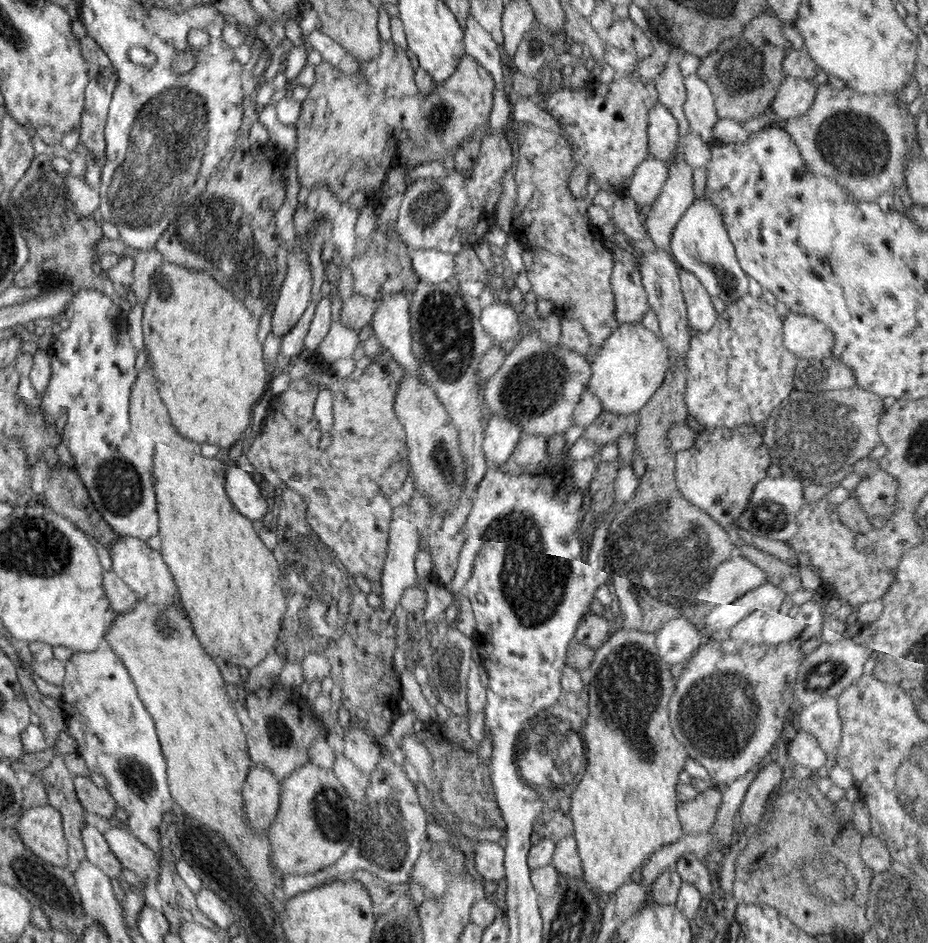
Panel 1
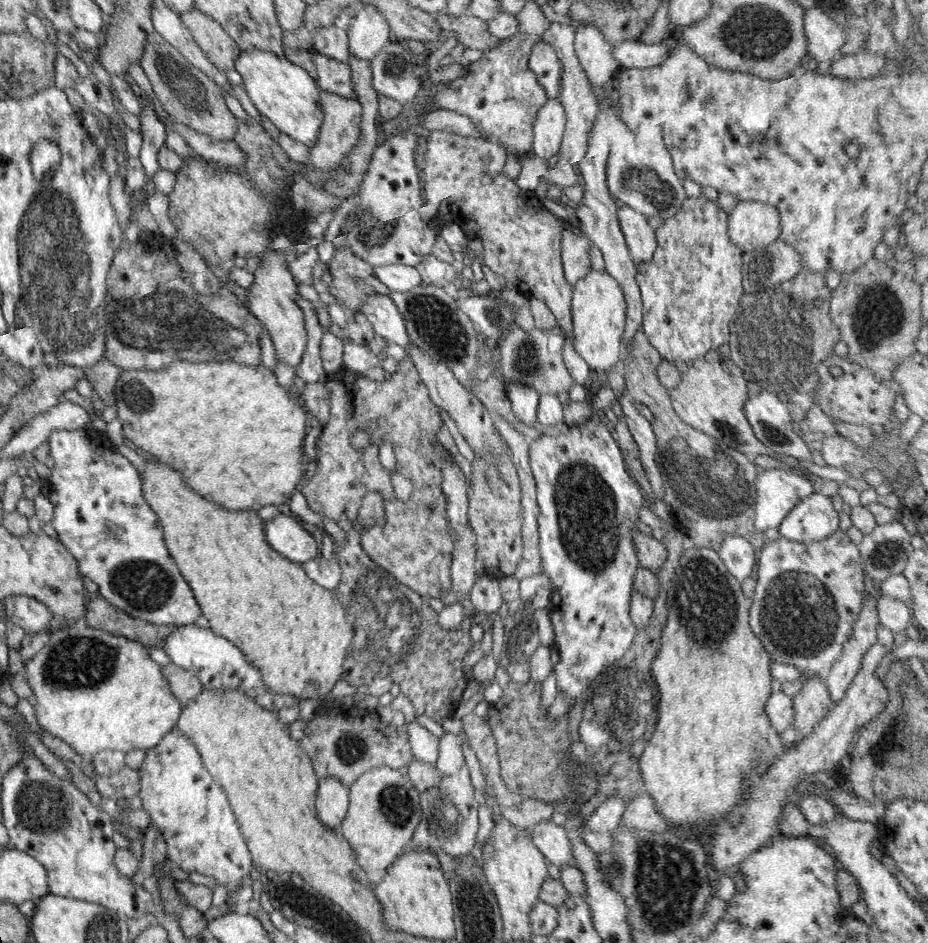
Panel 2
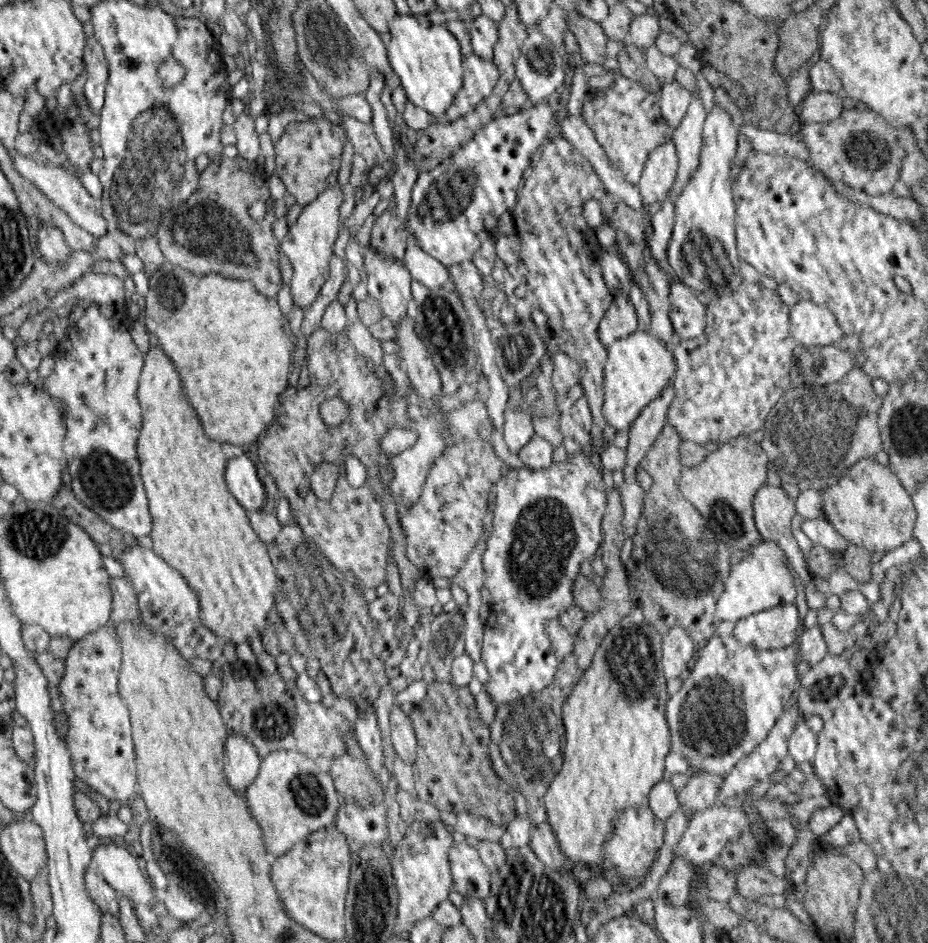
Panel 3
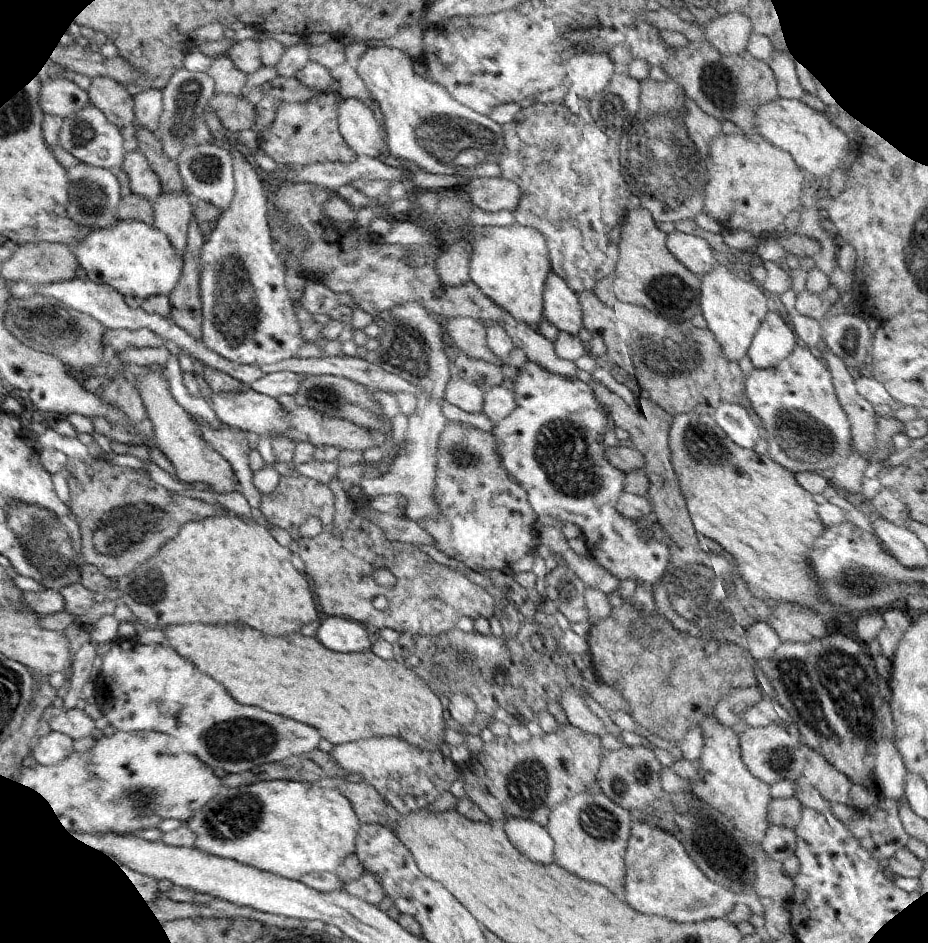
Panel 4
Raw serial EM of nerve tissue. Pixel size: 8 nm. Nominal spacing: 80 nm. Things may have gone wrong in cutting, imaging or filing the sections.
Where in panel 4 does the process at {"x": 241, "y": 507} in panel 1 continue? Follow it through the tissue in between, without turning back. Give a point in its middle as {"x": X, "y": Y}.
{"x": 341, "y": 633}

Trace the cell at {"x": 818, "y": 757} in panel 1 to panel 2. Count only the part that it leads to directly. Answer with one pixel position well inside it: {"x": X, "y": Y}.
{"x": 894, "y": 615}

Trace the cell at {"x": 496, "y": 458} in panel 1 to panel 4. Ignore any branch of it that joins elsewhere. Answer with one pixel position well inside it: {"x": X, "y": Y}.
{"x": 464, "y": 395}

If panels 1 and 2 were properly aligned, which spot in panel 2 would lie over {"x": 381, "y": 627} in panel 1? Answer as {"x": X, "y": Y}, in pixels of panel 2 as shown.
{"x": 450, "y": 635}

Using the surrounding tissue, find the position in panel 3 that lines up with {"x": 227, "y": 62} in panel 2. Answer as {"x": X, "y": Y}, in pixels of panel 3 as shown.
{"x": 380, "y": 20}

